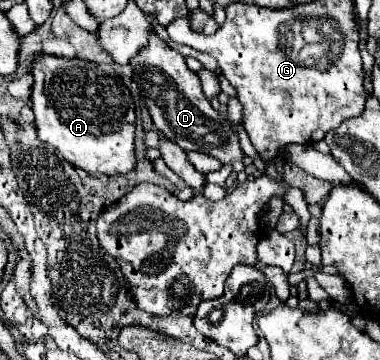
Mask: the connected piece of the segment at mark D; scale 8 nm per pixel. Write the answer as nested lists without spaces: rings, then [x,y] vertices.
[[[152,34],[150,44],[130,60],[130,66],[134,70],[132,78],[150,110],[152,122],[164,138],[172,140],[186,152],[202,152],[218,158],[222,164],[232,164],[234,172],[244,170],[246,154],[240,148],[240,140],[232,130],[232,124],[212,108],[210,100],[202,92],[198,74],[186,66],[182,54],[170,50]]]

